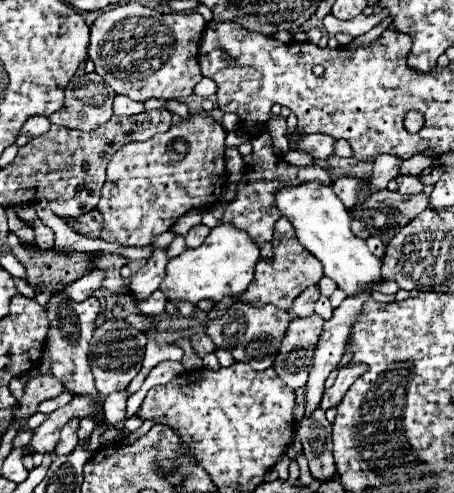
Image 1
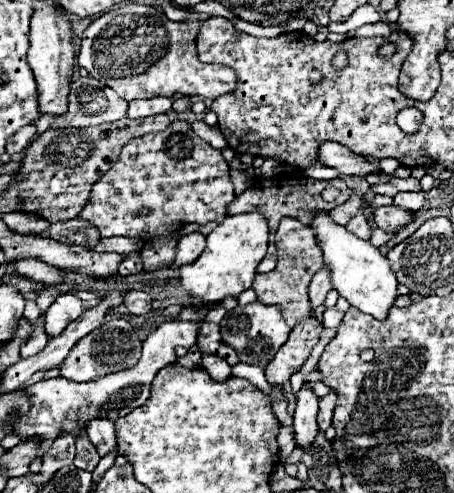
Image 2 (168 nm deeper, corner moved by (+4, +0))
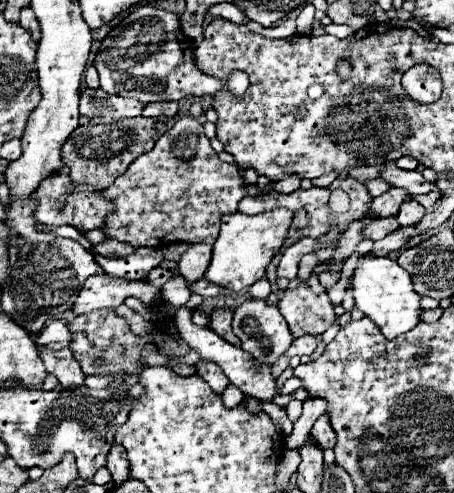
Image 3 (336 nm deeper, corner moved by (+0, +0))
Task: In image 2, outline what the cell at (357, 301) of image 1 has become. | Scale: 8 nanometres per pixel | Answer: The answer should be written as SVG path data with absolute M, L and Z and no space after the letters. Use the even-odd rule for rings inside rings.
M303 386L297 394L297 408L295 408L295 414L293 414L295 444L301 450L311 448L311 444L315 442L315 436L319 432L319 426L315 422L317 404L319 404L319 398L307 386Z

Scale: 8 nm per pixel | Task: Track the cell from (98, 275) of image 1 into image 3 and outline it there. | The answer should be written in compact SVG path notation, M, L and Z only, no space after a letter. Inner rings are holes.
M51 320L39 334L37 344L49 346L53 350L61 350L69 346L69 322L67 320Z

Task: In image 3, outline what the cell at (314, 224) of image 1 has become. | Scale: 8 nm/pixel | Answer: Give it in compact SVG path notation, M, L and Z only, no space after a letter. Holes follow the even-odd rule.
M371 252L361 254L357 258L357 268L353 270L349 284L351 284L349 292L355 298L355 308L361 310L365 316L369 316L381 328L387 340L409 332L421 320L419 294L413 290L409 272L403 270L395 260L379 258L379 256L373 256Z

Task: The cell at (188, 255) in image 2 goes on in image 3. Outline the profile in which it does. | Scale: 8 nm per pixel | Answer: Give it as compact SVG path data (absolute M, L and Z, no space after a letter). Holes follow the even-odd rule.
M193 244L179 260L179 272L187 282L195 282L203 278L211 260L211 246L209 244Z

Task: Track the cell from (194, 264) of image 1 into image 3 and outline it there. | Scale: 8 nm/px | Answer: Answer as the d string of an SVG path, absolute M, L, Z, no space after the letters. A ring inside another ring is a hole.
M277 208L263 214L225 214L221 220L221 232L213 244L213 258L205 272L205 280L225 288L229 294L249 288L253 282L265 276L265 268L271 258L279 252L287 230L291 224L291 212L287 208Z

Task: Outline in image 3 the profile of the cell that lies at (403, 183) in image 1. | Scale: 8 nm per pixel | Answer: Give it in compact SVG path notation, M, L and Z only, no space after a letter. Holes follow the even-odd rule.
M405 200L405 204L401 204L399 214L397 214L401 226L417 224L423 216L425 216L425 208L419 202L415 202L415 200Z

